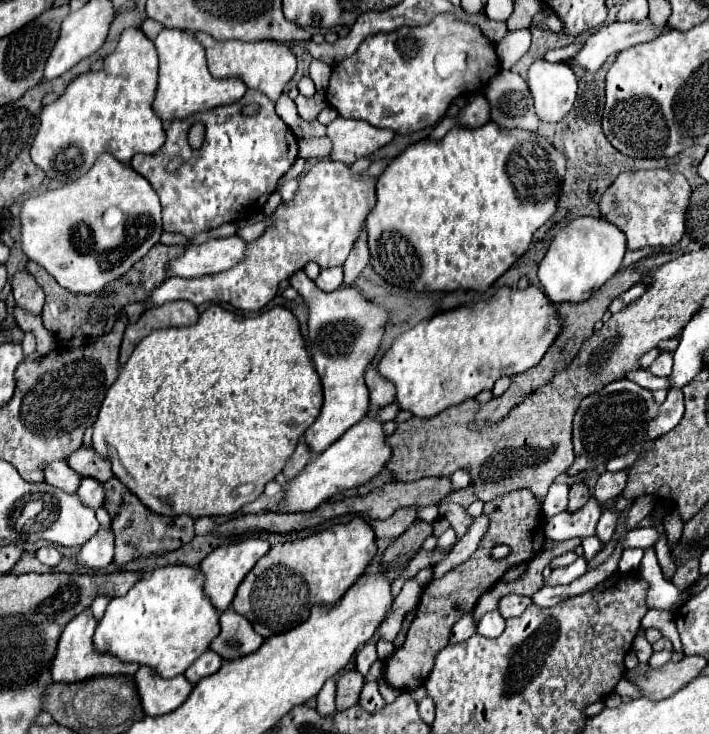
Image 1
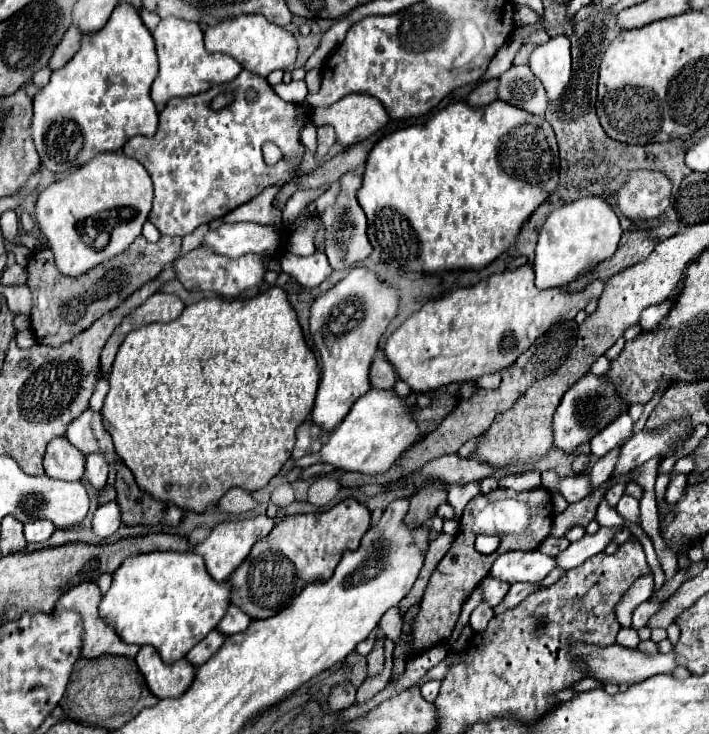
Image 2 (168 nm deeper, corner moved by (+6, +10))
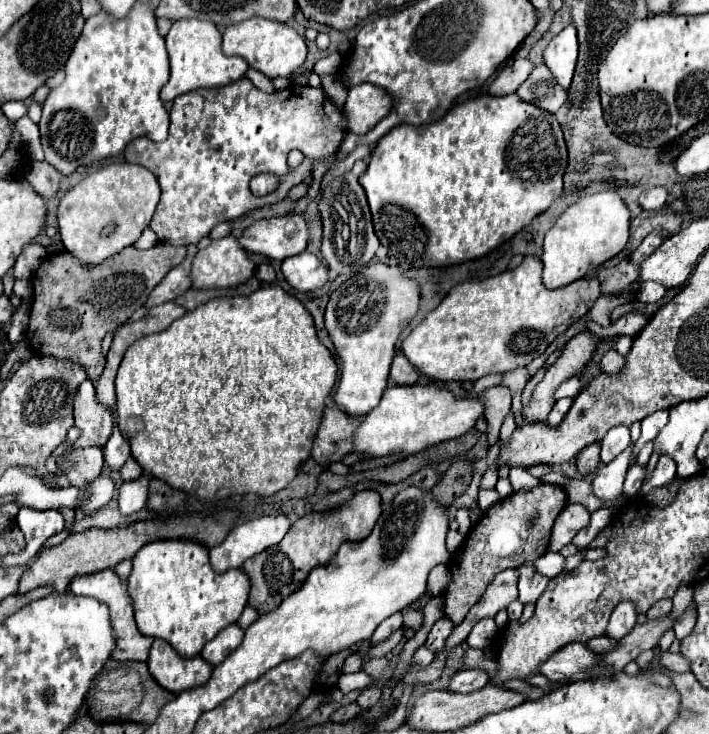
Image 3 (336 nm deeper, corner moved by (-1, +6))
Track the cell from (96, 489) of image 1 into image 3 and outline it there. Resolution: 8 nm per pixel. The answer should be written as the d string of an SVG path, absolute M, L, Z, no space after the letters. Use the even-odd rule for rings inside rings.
M114 427L114 433L110 435L110 439L102 451L104 451L104 463L106 463L106 467L110 467L110 471L118 471L126 463L126 459L130 457L130 445L122 437L118 427Z

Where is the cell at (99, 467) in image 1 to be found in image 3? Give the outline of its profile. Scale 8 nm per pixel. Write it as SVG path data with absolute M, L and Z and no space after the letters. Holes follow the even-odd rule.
M86 379L80 387L78 387L78 397L74 399L74 421L76 427L80 429L80 439L76 441L78 447L104 447L108 437L112 435L114 429L114 415L110 409L106 409L98 399L96 399L96 391L90 379Z

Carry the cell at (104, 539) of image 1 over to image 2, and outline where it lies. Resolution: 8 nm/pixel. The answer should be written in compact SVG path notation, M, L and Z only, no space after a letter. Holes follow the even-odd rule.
M109 501L105 505L101 505L97 511L95 511L95 517L93 517L93 531L105 539L109 535L113 535L121 525L121 511L119 511L119 505L117 501Z

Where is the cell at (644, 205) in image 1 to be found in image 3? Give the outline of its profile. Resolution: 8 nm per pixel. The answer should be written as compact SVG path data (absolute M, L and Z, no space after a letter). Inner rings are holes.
M654 187L654 189L650 189L650 191L644 191L644 193L640 195L638 203L640 203L640 207L642 207L644 211L660 211L660 209L666 207L666 199L668 199L666 189Z

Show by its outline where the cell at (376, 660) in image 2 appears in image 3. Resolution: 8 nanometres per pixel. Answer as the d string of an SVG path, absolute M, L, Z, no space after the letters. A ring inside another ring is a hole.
M368 687L368 689L364 689L362 691L362 695L358 697L358 705L362 707L362 711L366 711L366 709L370 709L372 705L376 705L376 701L380 699L380 695L382 695L382 689L380 687Z

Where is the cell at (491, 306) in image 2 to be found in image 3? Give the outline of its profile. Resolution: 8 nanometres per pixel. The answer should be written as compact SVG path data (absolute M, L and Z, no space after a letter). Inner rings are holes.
M526 257L516 269L508 269L496 277L482 281L468 281L456 285L442 303L428 313L428 317L402 341L404 357L430 381L478 381L490 373L506 373L516 367L526 367L540 357L548 345L562 335L572 323L588 313L600 295L600 281L578 279L562 289L546 289L542 285L542 261Z

